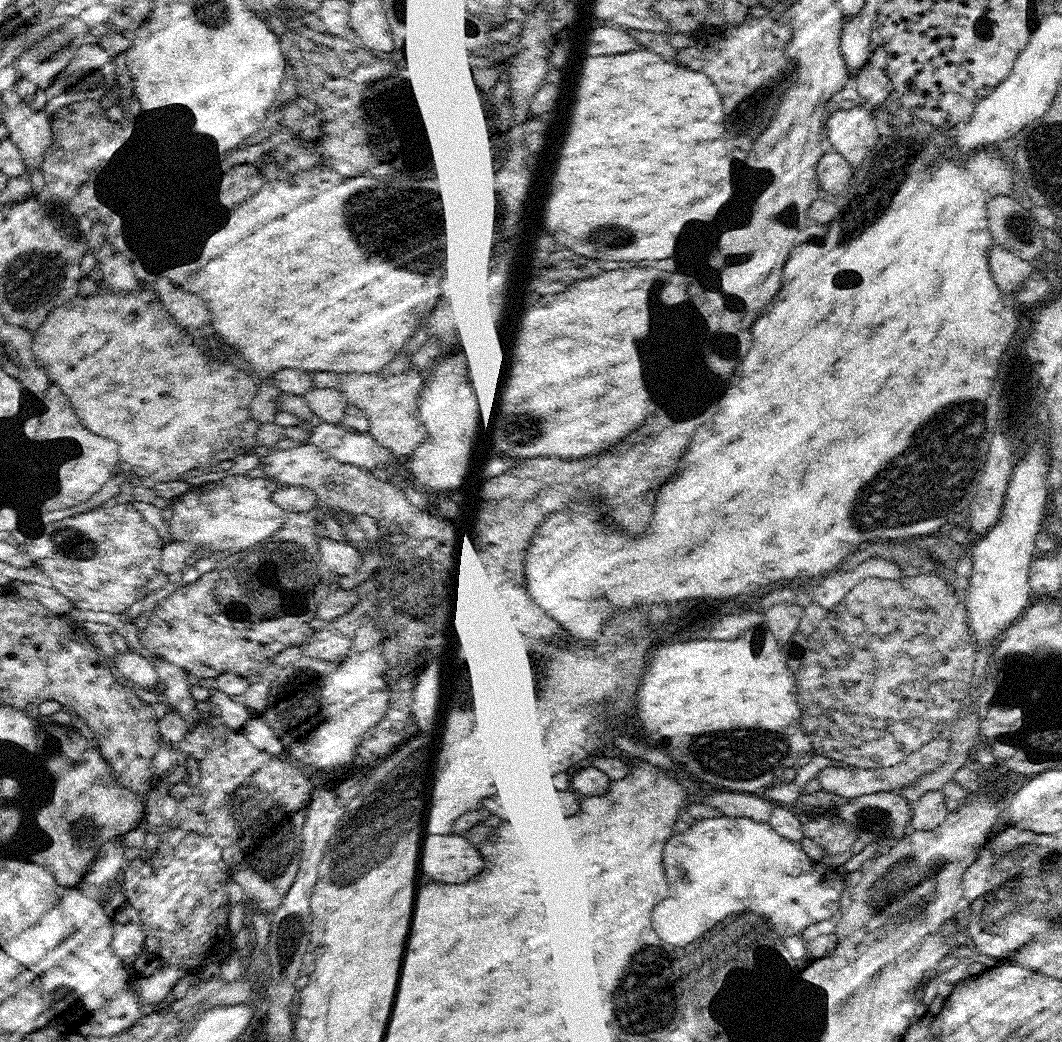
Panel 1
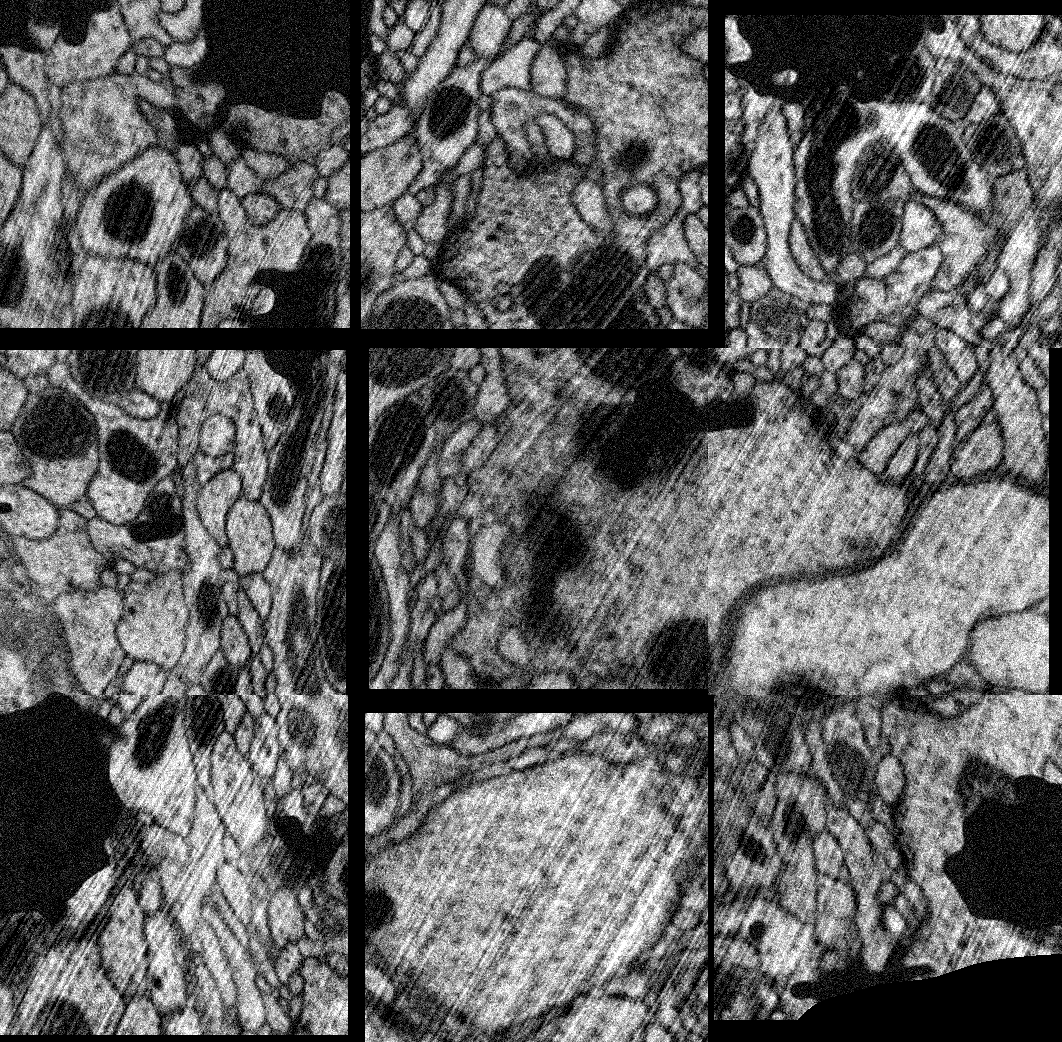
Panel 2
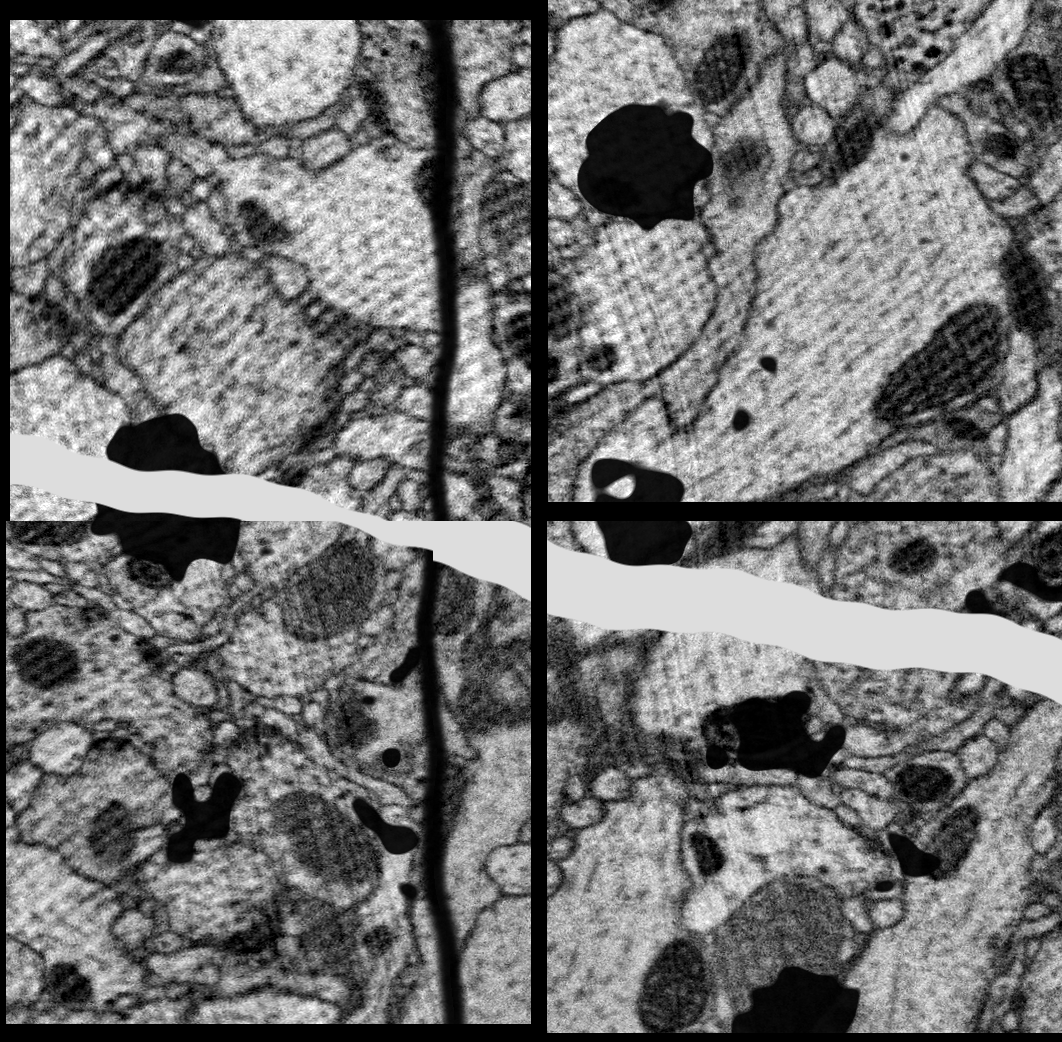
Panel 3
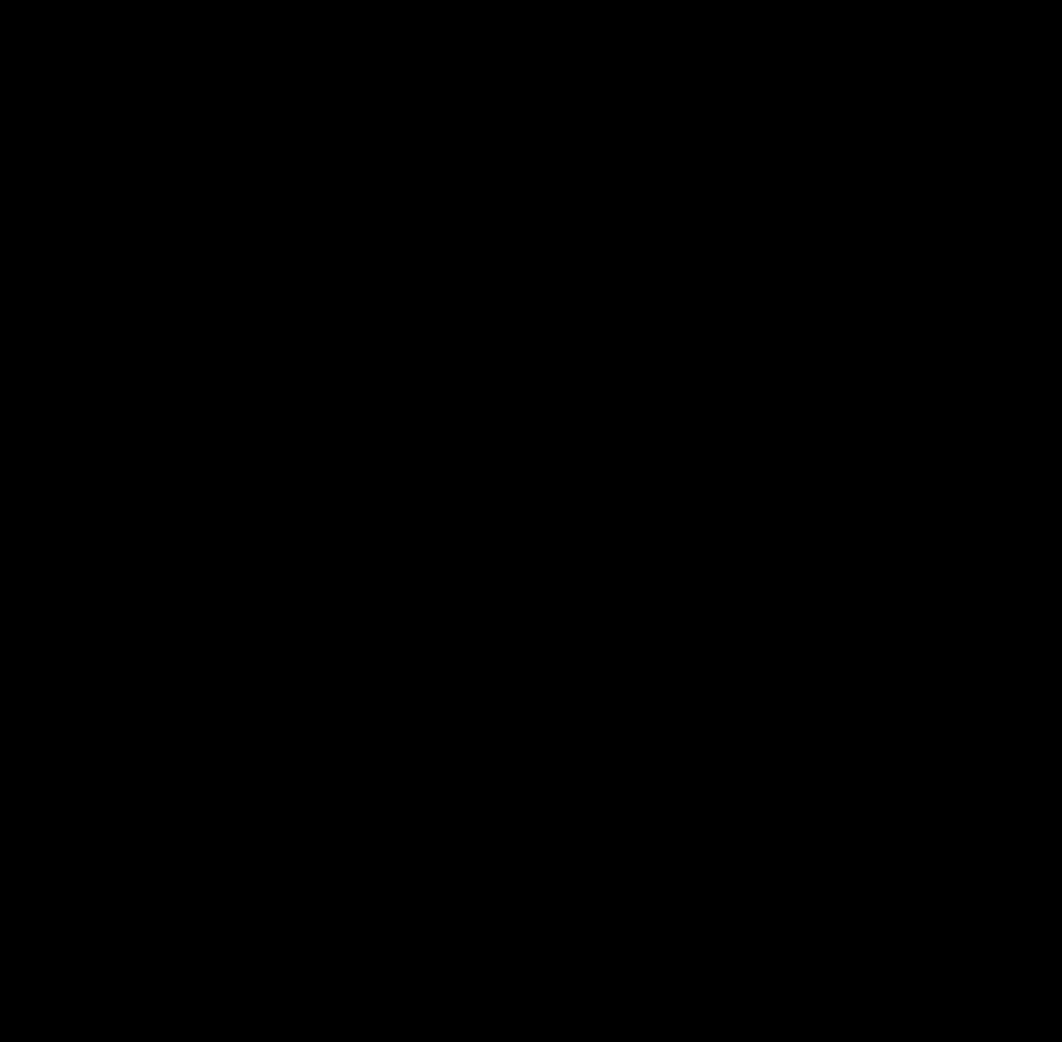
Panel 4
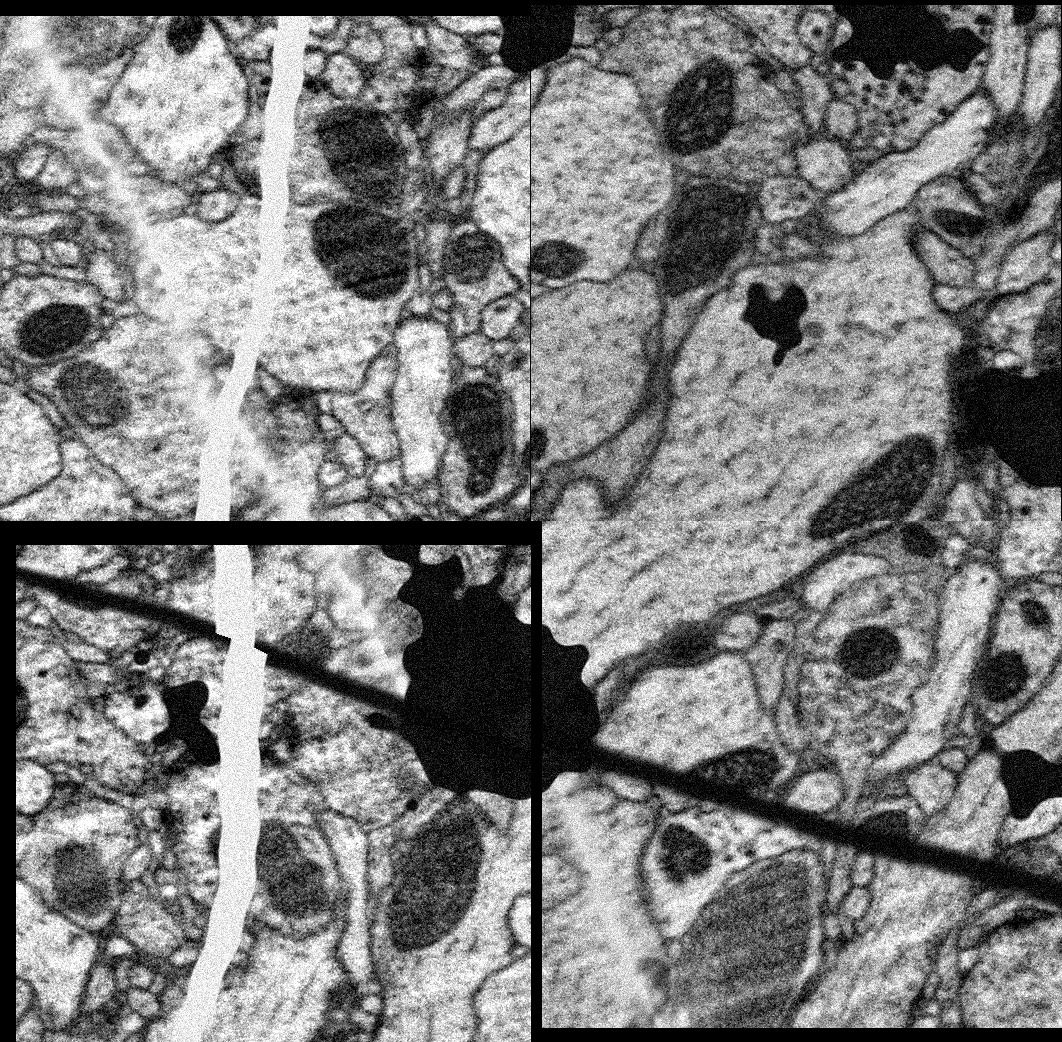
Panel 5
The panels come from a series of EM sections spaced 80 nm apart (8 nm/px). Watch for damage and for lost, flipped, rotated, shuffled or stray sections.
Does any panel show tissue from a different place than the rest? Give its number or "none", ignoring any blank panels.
2

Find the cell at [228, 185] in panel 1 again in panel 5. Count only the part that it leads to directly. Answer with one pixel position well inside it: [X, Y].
[215, 206]

